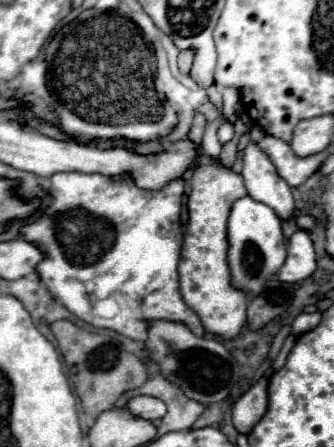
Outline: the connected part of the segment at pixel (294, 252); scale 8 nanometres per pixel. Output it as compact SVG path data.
M297 229L287 243L287 259L275 277L285 283L297 283L307 279L315 271L315 267L317 263L315 263L313 243L307 231Z

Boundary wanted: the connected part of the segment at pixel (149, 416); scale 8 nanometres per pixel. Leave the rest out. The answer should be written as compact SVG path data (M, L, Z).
M145 395L131 399L129 405L127 405L127 409L133 415L143 417L143 419L153 421L153 423L157 423L159 419L163 419L165 413L167 413L167 407L165 407L165 403L161 399L157 399L157 397L145 397Z

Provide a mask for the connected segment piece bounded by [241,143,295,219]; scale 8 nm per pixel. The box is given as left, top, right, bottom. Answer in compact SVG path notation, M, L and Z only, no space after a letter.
M249 143L245 147L241 175L249 195L255 201L261 201L275 209L281 219L291 219L291 213L295 209L291 187L279 177L273 161L257 143Z

